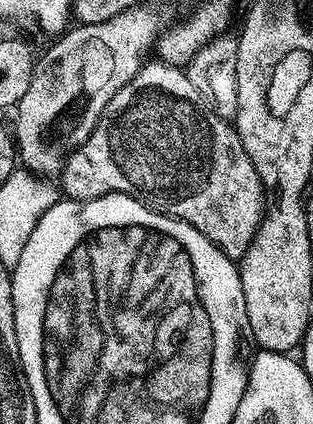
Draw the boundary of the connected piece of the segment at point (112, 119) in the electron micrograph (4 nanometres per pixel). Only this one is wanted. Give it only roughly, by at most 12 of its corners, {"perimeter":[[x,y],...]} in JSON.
{"perimeter":[[146,60],[59,185],[245,256],[267,210],[236,128]]}

